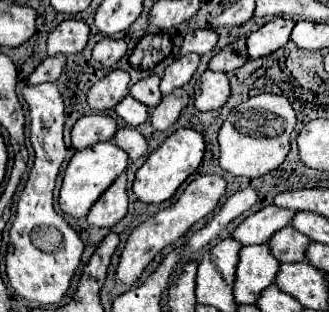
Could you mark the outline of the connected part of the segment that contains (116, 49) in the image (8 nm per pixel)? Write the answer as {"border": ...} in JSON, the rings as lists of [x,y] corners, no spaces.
{"border":[[[103,38],[93,48],[91,64],[95,70],[111,70],[125,56],[127,44],[119,38]]]}

